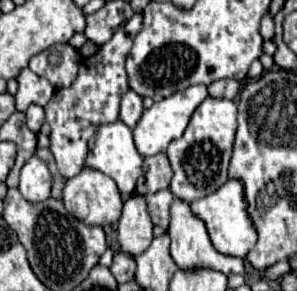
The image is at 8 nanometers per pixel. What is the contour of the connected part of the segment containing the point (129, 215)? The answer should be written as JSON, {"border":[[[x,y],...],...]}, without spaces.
{"border":[[[134,195],[124,203],[122,217],[118,221],[118,241],[124,253],[136,257],[152,243],[152,221],[144,203],[144,197]]]}

